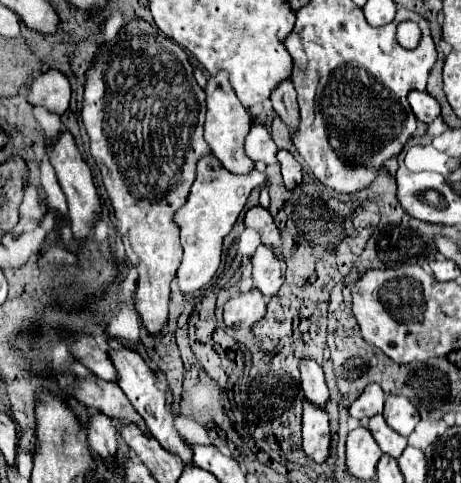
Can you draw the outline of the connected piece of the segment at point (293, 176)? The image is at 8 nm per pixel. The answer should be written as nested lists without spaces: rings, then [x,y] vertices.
[[[278,151],[278,161],[282,165],[282,177],[284,177],[284,185],[286,189],[294,189],[296,185],[302,183],[302,167],[300,163],[292,157],[292,153],[288,151]]]

